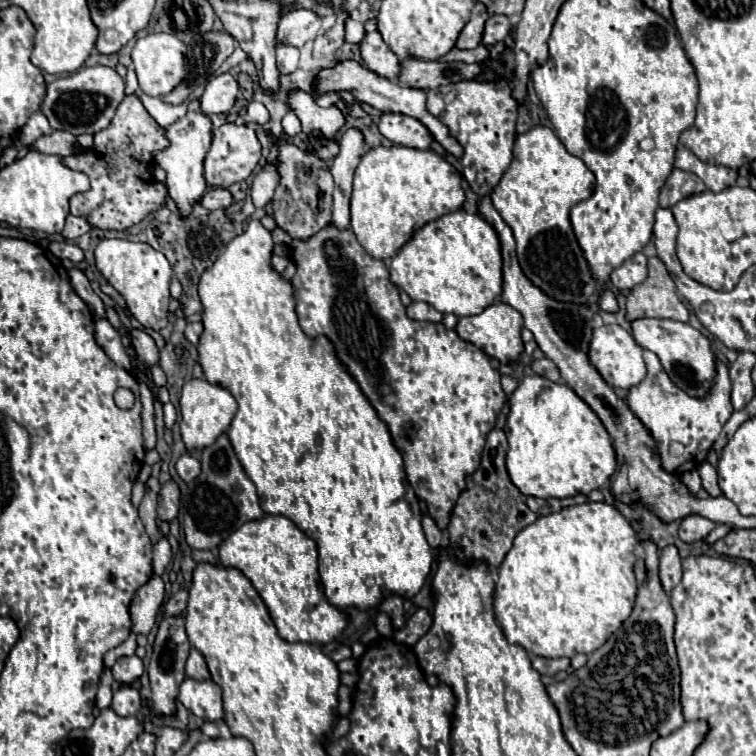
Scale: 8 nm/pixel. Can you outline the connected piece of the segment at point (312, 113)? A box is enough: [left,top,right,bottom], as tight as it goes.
[286,90,344,138]

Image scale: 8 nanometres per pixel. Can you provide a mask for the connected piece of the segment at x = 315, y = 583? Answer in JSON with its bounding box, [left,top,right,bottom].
[220,516,348,644]

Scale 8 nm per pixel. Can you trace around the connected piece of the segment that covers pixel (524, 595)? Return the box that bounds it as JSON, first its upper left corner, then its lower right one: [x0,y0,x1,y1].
[494,502,638,658]

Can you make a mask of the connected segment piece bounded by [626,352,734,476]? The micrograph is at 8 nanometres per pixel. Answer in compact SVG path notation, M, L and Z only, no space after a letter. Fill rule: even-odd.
M644 352L644 360L648 366L646 378L628 388L626 402L630 410L640 418L640 422L646 426L646 430L652 434L652 438L658 444L658 454L662 460L662 468L668 474L684 474L688 470L698 468L706 456L716 438L720 436L720 430L724 428L726 420L734 412L730 404L730 378L728 378L728 366L722 360L716 360L716 376L712 380L712 388L704 398L688 396L684 390L680 390L664 372L658 356L654 352ZM678 442L684 446L684 452L680 456L670 456L670 444Z

